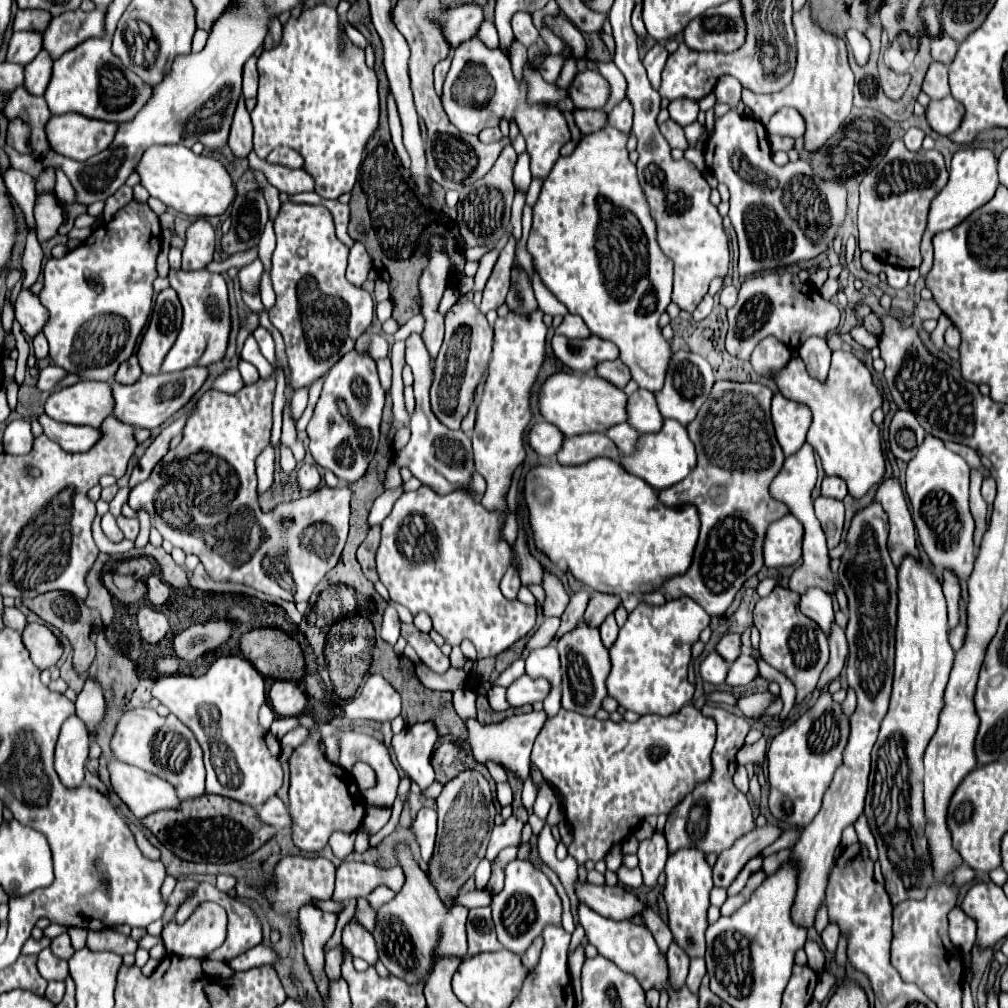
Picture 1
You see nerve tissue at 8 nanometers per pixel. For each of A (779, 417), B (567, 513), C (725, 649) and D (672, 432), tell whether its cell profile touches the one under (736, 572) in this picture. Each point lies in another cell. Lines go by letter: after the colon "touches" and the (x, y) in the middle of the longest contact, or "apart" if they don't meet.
A: touches (773, 428)
B: touches (697, 535)
C: apart
D: touches (691, 469)

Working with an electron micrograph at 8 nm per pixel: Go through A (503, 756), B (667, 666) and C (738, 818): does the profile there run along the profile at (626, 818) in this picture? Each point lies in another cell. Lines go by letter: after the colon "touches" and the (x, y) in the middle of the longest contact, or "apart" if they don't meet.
A: touches (534, 741)
B: touches (666, 715)
C: touches (710, 760)

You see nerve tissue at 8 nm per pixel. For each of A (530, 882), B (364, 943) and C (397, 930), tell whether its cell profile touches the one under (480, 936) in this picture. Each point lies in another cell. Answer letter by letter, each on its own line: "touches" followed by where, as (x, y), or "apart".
A: touches (495, 928)
B: apart
C: touches (465, 932)

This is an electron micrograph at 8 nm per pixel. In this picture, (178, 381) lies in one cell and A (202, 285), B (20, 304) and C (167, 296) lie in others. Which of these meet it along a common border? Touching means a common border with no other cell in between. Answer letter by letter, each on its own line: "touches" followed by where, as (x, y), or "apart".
A: touches (183, 369)
B: apart
C: touches (150, 374)

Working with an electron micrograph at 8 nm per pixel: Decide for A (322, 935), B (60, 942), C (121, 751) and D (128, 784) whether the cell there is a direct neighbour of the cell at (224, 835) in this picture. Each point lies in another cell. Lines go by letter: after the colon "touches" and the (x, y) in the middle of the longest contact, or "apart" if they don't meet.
A: apart
B: apart
C: touches (193, 797)
D: touches (160, 810)

